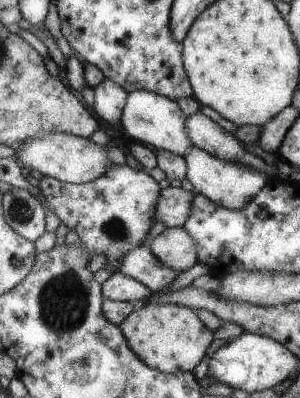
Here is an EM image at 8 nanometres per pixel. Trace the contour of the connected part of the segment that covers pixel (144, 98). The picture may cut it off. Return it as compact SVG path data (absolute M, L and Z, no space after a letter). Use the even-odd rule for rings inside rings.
M140 89L129 93L121 118L122 128L134 142L140 142L155 150L164 149L185 157L195 142L187 129L187 114L179 102L170 97Z

